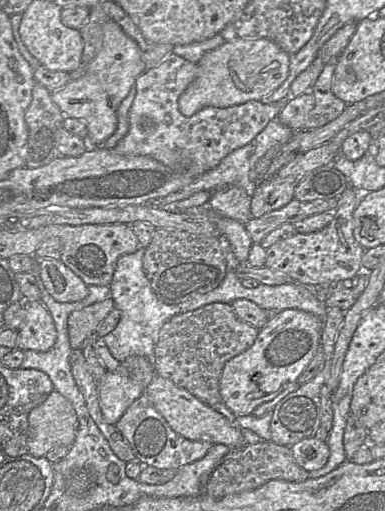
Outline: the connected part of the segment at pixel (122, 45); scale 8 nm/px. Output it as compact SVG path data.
M107 21L102 27L103 45L95 58L84 66L84 73L77 79L71 79L64 87L51 93L53 102L60 108L65 117L83 120L88 129L86 137L87 150L93 150L107 140L116 130L118 124L117 109L124 98L128 95L130 88L135 84L139 75L146 69L137 43L127 36L122 28L114 21Z

